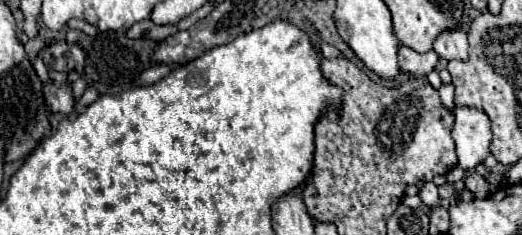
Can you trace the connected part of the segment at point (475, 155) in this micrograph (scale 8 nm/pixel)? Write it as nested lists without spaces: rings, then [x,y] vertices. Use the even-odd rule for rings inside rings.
[[[458,107],[454,113],[452,137],[456,141],[458,167],[462,167],[464,171],[472,171],[488,155],[492,139],[488,117],[482,111]]]

